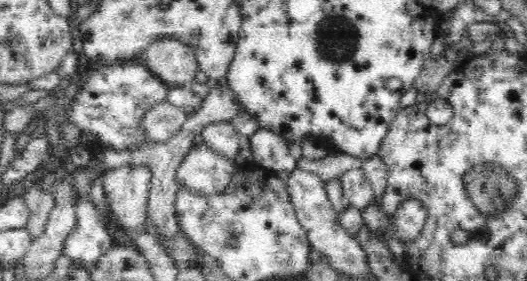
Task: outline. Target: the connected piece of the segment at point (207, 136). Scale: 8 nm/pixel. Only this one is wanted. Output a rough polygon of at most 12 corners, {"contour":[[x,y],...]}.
{"contour":[[229,121],[201,131],[212,150],[235,159],[240,133]]}

